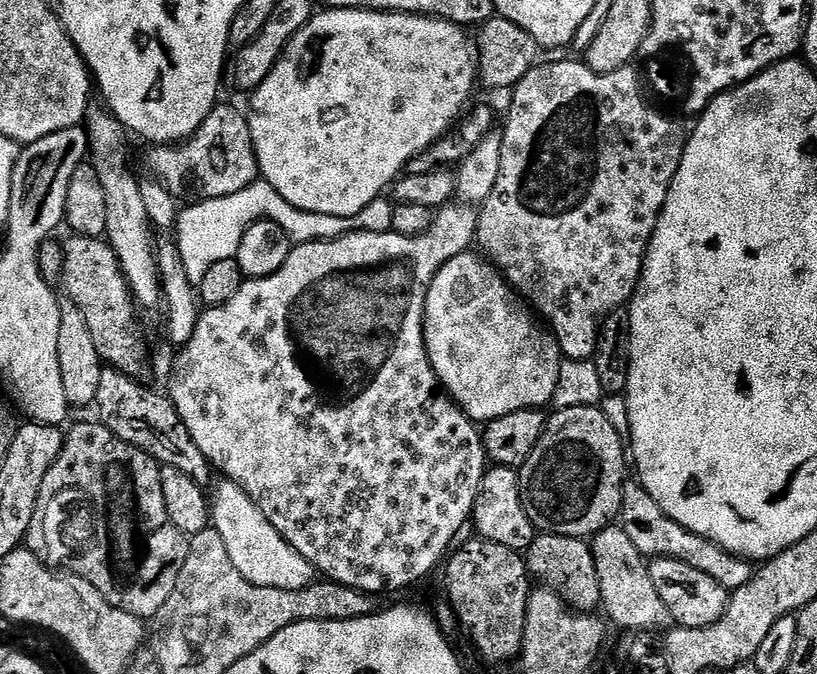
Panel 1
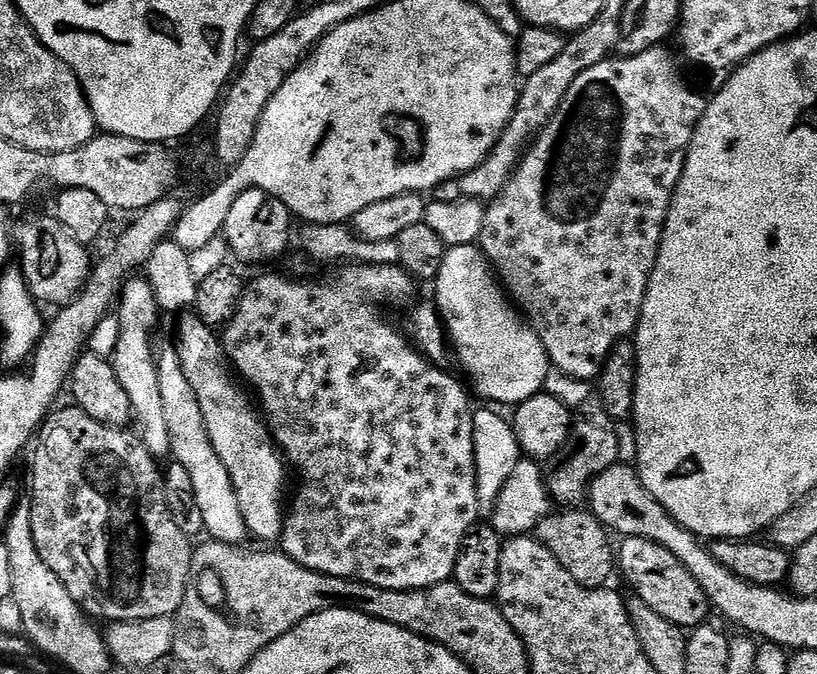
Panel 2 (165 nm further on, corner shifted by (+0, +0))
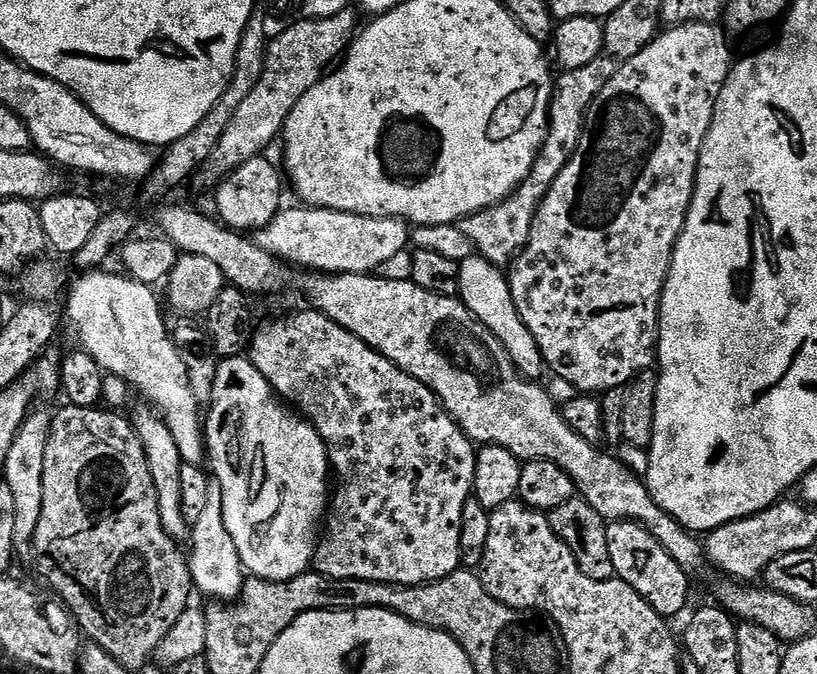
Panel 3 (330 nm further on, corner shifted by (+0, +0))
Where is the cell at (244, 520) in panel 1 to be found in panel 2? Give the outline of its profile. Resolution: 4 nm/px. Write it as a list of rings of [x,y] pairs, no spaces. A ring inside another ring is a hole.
[[[172,342],[162,345],[161,348],[159,345],[155,349],[155,354],[156,365],[158,366],[158,383],[160,389],[162,389],[162,410],[166,410],[166,427],[170,430],[171,459],[189,471],[193,483],[194,497],[197,498],[199,509],[202,510],[204,532],[211,539],[220,540],[224,544],[243,545],[245,543],[243,540],[249,539],[250,536],[248,525],[244,523],[244,516],[240,513],[240,503],[236,497],[234,486],[230,482],[230,474],[226,470],[226,466],[222,466],[214,446],[210,442],[210,434],[206,430],[202,418],[202,406],[198,406],[198,398],[194,398],[194,389],[191,388],[186,374],[182,374],[182,366],[176,353],[176,345]]]

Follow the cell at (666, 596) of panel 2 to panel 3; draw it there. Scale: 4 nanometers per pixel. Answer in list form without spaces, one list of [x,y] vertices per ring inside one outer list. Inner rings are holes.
[[[614,520],[608,524],[606,542],[610,542],[610,562],[614,562],[616,576],[625,580],[659,616],[671,618],[687,606],[689,573],[684,572],[682,566],[678,566],[678,562],[674,562],[674,558],[666,554],[666,550],[662,550],[654,534],[650,534],[641,524],[636,524],[633,520]]]

